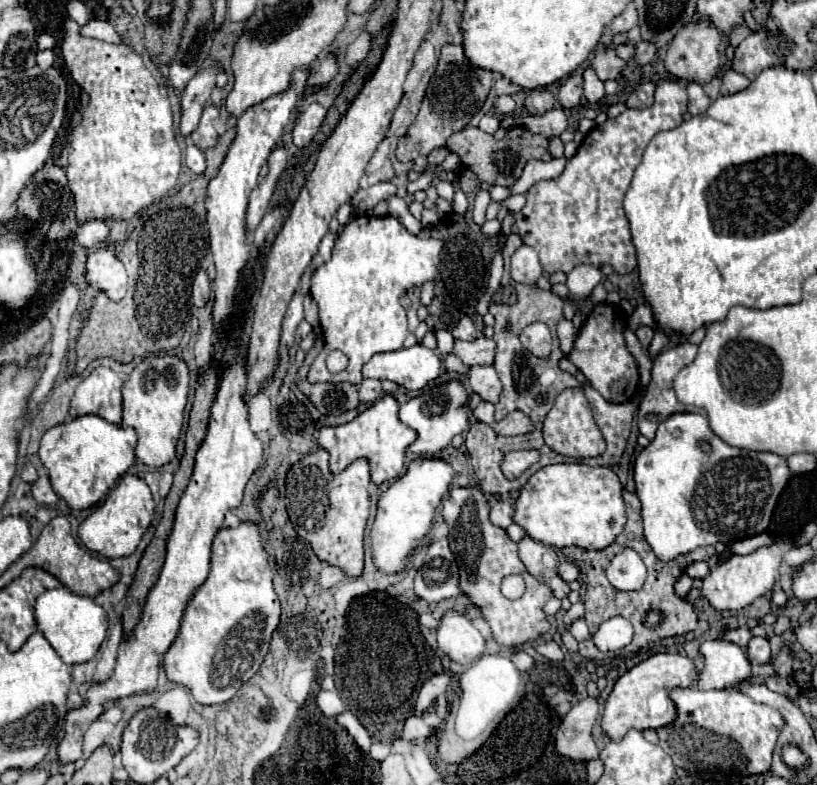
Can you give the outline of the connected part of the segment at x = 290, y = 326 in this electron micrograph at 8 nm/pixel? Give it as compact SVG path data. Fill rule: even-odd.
M298 289L288 305L284 323L282 323L282 341L290 347L294 343L294 331L298 323L304 319L304 293Z

